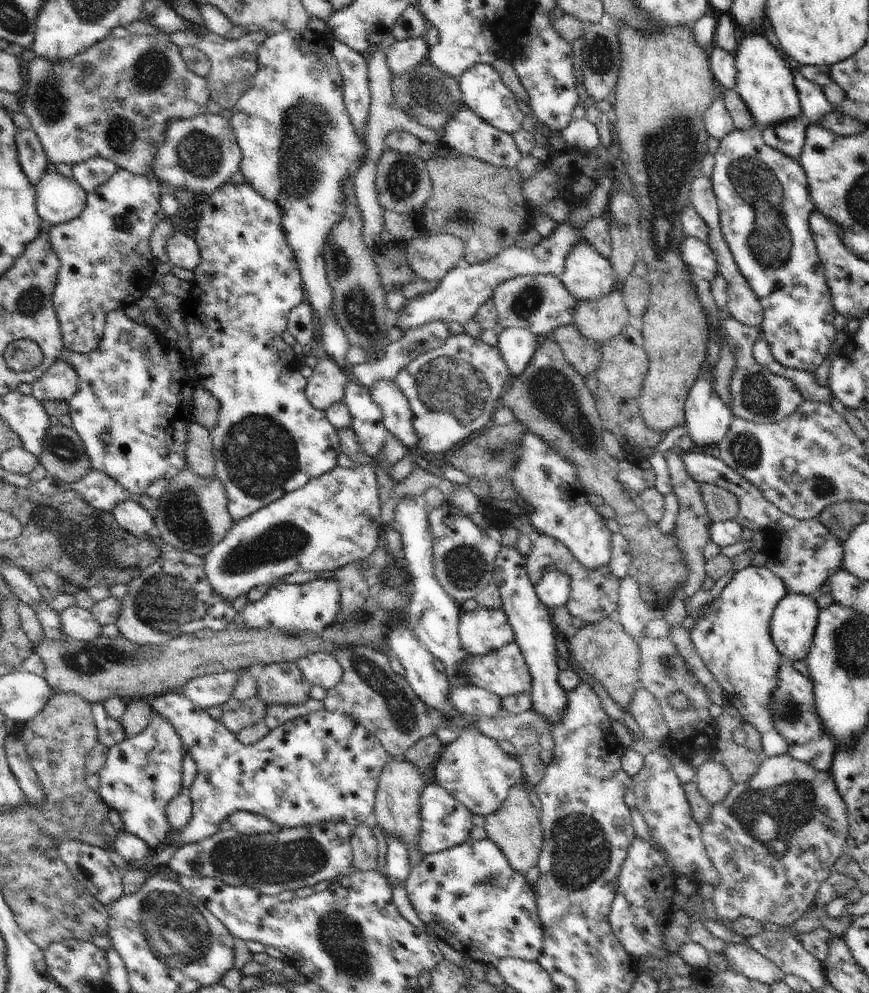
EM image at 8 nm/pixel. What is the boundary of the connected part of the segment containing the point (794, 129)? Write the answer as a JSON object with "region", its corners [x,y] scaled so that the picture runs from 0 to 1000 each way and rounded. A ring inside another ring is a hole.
{"region":[[[918,119],[902,122],[892,128],[878,131],[879,143],[885,148],[913,160],[918,160],[926,144],[926,131],[929,123]]]}

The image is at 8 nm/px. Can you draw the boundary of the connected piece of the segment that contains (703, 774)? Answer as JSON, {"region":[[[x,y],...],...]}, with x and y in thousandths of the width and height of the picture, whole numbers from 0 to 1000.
{"region":[[[815,764],[801,771],[799,785],[807,801],[818,810],[833,806],[842,796],[846,788],[842,780],[831,768]]]}

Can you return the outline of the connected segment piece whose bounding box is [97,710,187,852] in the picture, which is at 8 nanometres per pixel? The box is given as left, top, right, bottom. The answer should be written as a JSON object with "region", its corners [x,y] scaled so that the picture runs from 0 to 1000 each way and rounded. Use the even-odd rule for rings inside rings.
{"region":[[[176,715],[173,729],[161,739],[148,744],[143,744],[131,752],[127,752],[120,773],[114,777],[113,802],[124,811],[124,814],[133,816],[140,827],[140,836],[162,844],[173,854],[174,858],[181,858],[192,851],[193,846],[201,838],[192,825],[193,811],[211,796],[209,768],[215,755],[209,749],[204,735],[191,723],[186,723]]]}

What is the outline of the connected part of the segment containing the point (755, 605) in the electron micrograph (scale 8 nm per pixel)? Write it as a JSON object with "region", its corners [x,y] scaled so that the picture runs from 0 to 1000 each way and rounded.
{"region":[[[861,570],[849,575],[835,592],[818,604],[793,635],[802,660],[831,691],[835,705],[849,714],[856,727],[867,729],[876,739],[878,758],[884,764],[908,757],[907,746],[892,734],[886,715],[901,666],[888,647],[887,622],[896,604],[904,599],[902,585],[883,570]]]}

